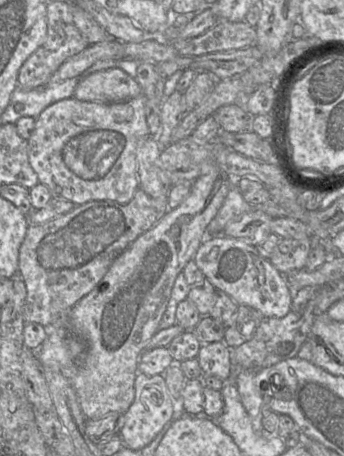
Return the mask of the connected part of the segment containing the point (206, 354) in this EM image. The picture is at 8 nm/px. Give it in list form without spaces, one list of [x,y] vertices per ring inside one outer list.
[[[223,341],[203,344],[196,359],[204,375],[230,381],[232,350]]]

